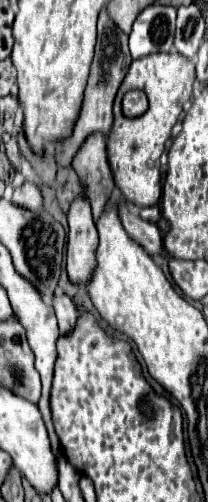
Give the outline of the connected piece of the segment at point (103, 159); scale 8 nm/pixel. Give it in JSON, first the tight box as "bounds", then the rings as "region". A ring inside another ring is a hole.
{"bounds":[72,132,114,220],"region":[[[92,132],[92,136],[84,140],[84,144],[80,146],[80,152],[74,156],[72,168],[76,170],[80,180],[86,182],[92,214],[98,220],[106,200],[110,198],[110,196],[102,196],[100,188],[104,184],[114,184],[112,170],[108,164],[108,154],[106,154],[106,136],[100,136],[100,132]]]}

